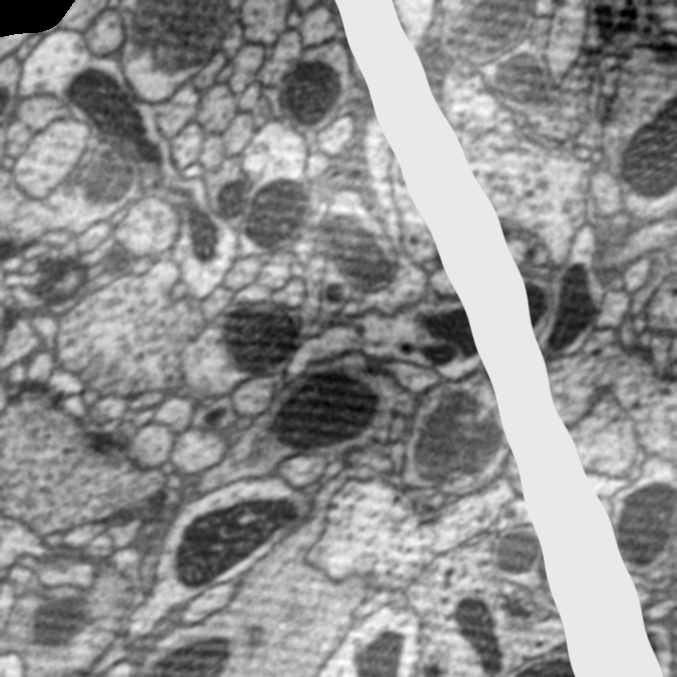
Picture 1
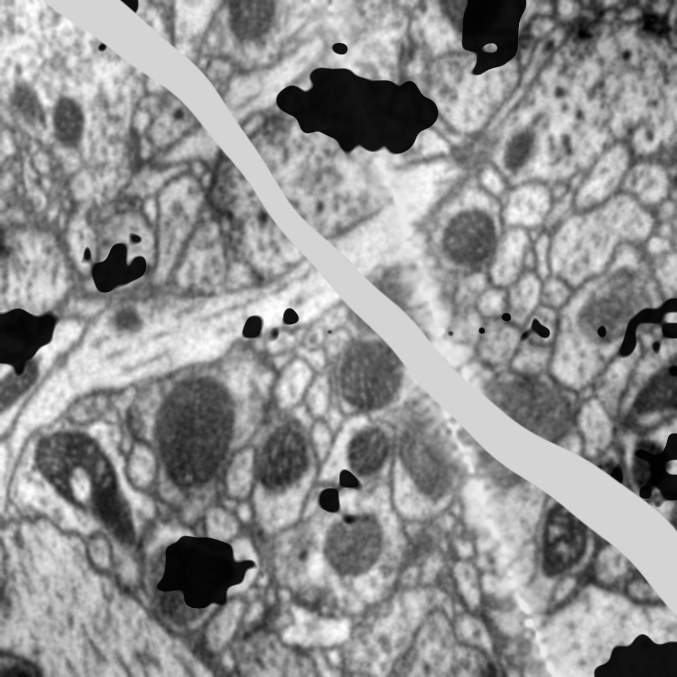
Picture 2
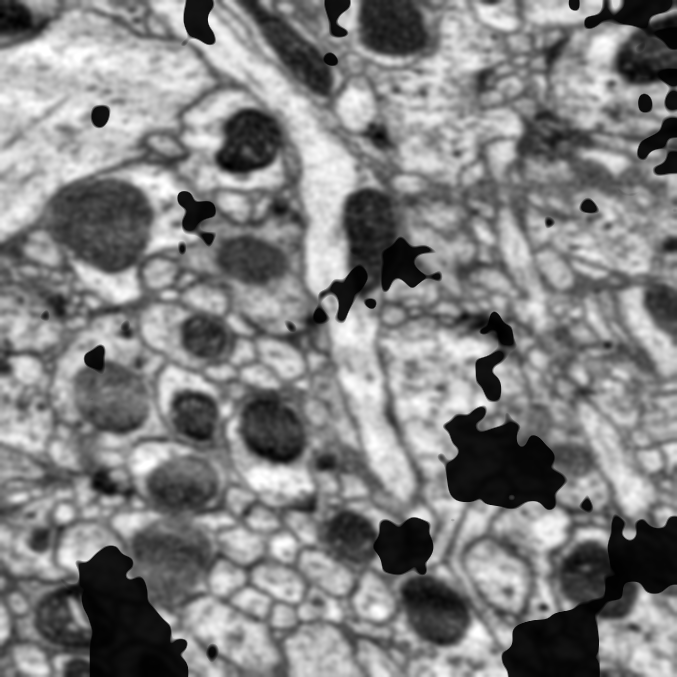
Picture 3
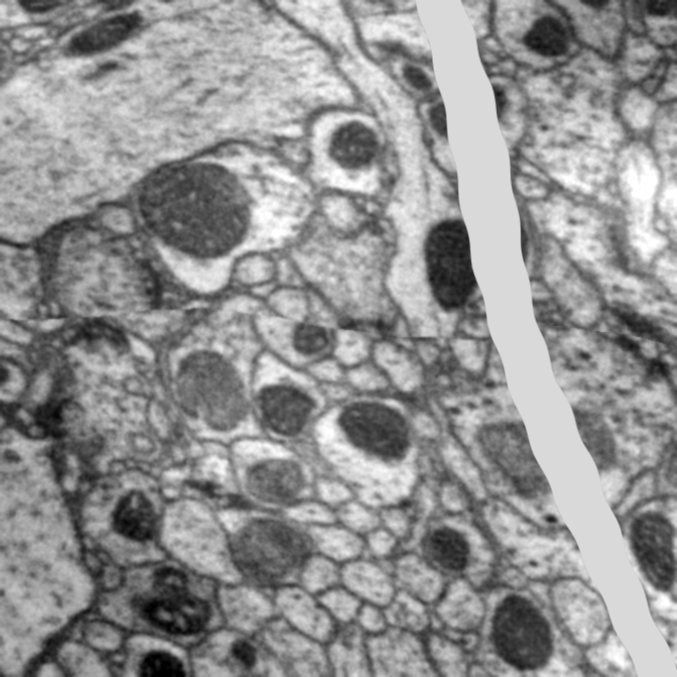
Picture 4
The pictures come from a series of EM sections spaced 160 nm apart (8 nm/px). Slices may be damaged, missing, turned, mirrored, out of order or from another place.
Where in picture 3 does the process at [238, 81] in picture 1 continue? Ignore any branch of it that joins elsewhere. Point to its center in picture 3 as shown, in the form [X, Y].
[282, 582]

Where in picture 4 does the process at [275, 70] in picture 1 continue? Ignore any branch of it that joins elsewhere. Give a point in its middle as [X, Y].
[413, 573]

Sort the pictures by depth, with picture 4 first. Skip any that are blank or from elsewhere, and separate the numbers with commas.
4, 3, 2, 1

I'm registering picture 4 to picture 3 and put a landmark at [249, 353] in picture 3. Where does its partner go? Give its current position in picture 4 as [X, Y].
[361, 365]

